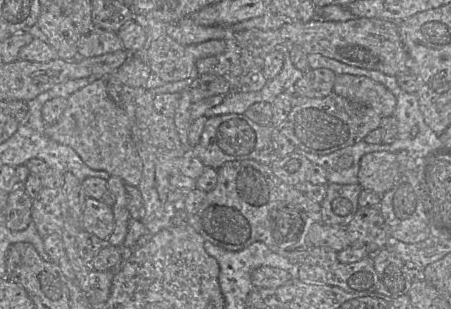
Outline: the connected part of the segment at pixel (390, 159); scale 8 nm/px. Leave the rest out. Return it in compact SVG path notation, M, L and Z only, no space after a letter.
M379 150L363 156L359 170L363 189L374 190L381 196L390 191L400 178L401 169L395 153Z

